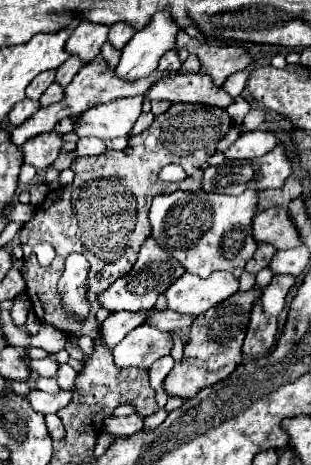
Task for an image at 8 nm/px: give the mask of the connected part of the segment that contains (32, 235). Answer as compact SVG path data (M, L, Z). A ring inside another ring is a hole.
M174 103L166 113L158 115L146 131L142 131L140 135L132 135L126 149L106 149L102 155L80 157L72 161L70 169L76 173L74 183L50 191L44 203L36 207L34 217L18 233L22 245L50 243L56 251L56 257L48 267L42 267L34 253L26 259L26 267L22 267L22 275L26 279L26 295L30 297L32 309L40 321L50 323L56 329L74 337L90 335L96 339L96 329L100 327L94 315L100 309L100 305L96 303L96 295L104 291L104 287L114 283L120 275L126 275L132 269L140 245L146 237L150 237L148 207L152 205L152 199L156 195L172 193L176 189L198 191L202 177L200 167L216 153L216 143L226 135L228 127L230 117L224 109L192 103ZM168 163L182 165L186 171L186 179L178 183L158 181L158 171ZM70 253L82 253L90 261L90 315L84 323L78 323L66 315L62 307L62 297L56 289L56 283L64 271L64 259ZM96 271L102 271L102 279L94 279Z

